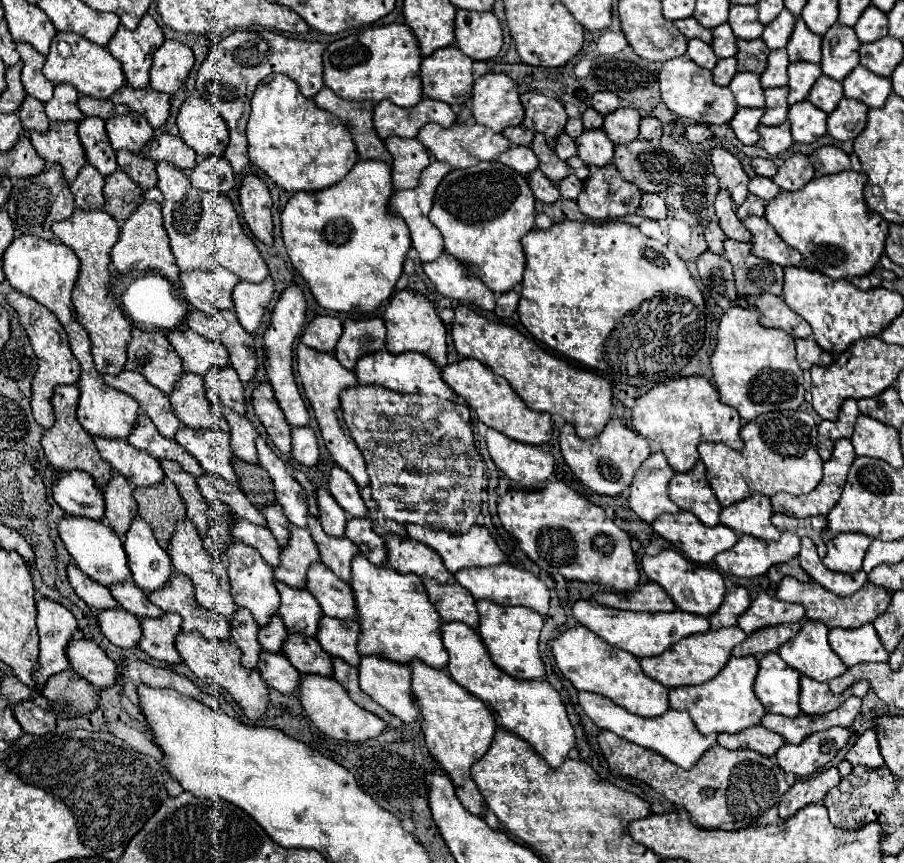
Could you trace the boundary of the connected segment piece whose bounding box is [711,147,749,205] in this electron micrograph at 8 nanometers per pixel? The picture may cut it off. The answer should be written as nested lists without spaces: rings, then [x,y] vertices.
[[[717,147],[711,151],[711,163],[713,163],[713,169],[715,169],[719,183],[731,193],[733,201],[737,205],[741,205],[749,193],[747,191],[749,177],[745,175],[739,159],[735,155],[731,155],[727,149]]]

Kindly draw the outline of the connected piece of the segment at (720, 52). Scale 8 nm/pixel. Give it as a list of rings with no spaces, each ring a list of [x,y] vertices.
[[[727,23],[719,25],[713,29],[713,43],[711,49],[715,51],[717,59],[725,59],[725,57],[733,57],[737,53],[737,45],[735,45],[735,35],[731,31],[731,27]]]

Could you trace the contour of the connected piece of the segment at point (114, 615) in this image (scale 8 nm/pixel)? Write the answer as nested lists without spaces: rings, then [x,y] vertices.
[[[105,609],[99,611],[99,627],[103,635],[117,647],[131,649],[139,643],[141,623],[135,615],[125,609]]]

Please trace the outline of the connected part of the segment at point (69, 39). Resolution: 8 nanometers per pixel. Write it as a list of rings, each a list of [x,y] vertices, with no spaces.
[[[57,33],[51,51],[47,55],[47,63],[43,67],[43,75],[53,81],[55,85],[59,83],[69,83],[73,85],[81,95],[89,95],[95,99],[109,99],[117,89],[127,85],[125,73],[121,63],[103,47],[91,45],[85,37],[79,37],[75,33]]]

